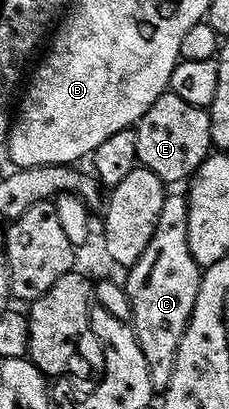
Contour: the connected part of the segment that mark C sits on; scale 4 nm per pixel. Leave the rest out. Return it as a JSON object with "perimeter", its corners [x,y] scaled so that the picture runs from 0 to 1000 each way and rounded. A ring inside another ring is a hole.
{"perimeter":[[[734,469],[703,496],[703,526],[668,584],[651,584],[598,643],[550,660],[546,704],[572,743],[572,797],[590,804],[598,839],[616,839],[659,946],[677,956],[725,956],[738,927],[755,927],[773,848],[834,778],[869,709],[878,653],[843,623],[825,623],[821,531],[812,479],[795,469]]]}

